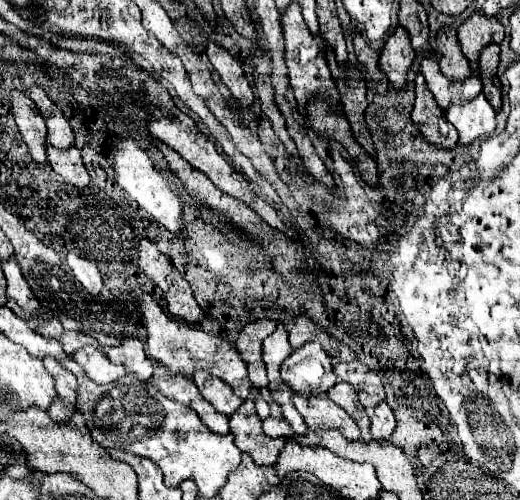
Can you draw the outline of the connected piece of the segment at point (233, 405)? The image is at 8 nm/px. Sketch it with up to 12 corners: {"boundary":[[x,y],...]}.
{"boundary":[[207,371],[193,375],[195,385],[219,413],[233,415],[243,399]]}

